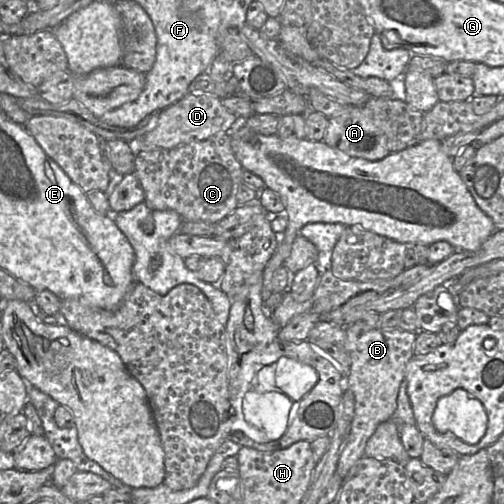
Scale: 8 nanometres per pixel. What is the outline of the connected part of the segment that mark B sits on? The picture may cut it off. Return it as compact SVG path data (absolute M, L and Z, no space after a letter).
M352 324L346 329L346 349L350 356L347 388L353 392L355 410L351 430L343 447L336 473L345 478L351 467L364 456L365 446L377 426L394 417L400 384L405 378L407 363L414 356L416 332L395 328L373 328L363 330L363 325Z

